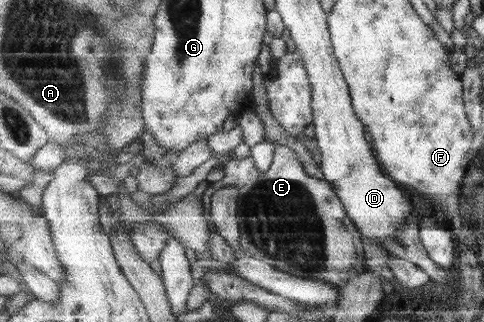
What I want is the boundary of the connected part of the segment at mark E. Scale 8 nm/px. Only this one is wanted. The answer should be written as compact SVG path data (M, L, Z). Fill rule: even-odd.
M277 144L274 162L265 173L255 165L255 160L250 155L247 158L233 157L223 167L223 171L223 178L209 183L202 195L202 202L208 210L212 207L212 197L215 192L229 186L239 189L239 202L242 210L240 244L248 254L291 275L307 279L322 279L340 287L348 282L355 273L366 272L363 235L348 216L344 202L337 196L336 189L330 181L324 177L316 178L307 173L304 163L299 161L299 157L293 149L287 145ZM351 259L355 259L353 267L359 267L359 269L355 269L355 273L339 271L339 265L347 265L347 263L351 263Z

